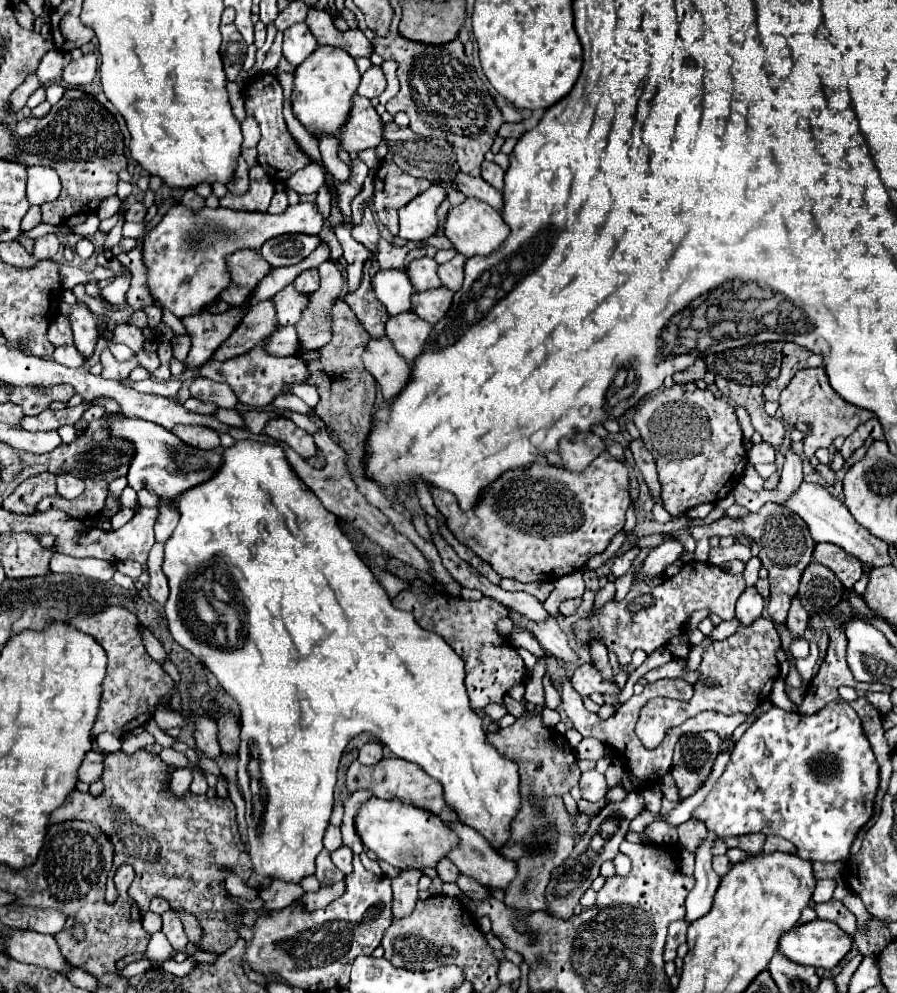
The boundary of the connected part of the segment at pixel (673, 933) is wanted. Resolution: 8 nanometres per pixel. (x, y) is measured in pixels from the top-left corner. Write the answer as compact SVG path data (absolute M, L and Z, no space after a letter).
M676 920L676 922L670 924L670 928L668 928L668 940L666 940L666 950L664 950L666 962L676 958L678 946L686 942L686 930L688 930L688 922L686 920Z

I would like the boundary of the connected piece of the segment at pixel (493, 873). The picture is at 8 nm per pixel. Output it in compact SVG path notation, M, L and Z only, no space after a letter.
M460 822L450 826L456 830L460 844L448 854L448 858L458 866L458 870L484 886L506 890L518 876L516 862L502 858L474 828Z

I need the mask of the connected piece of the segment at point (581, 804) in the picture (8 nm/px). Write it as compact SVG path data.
M604 796L599 802L591 803L584 799L580 799L577 802L578 810L590 815L595 814L598 810L603 808L606 804L606 796Z

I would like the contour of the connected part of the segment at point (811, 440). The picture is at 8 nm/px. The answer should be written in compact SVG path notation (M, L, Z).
M804 368L794 374L790 384L780 394L780 410L784 414L784 422L798 424L804 422L810 426L810 436L804 440L804 454L812 458L818 448L828 448L836 436L850 436L862 422L872 418L870 410L858 408L844 398L840 398L828 382L824 368Z

